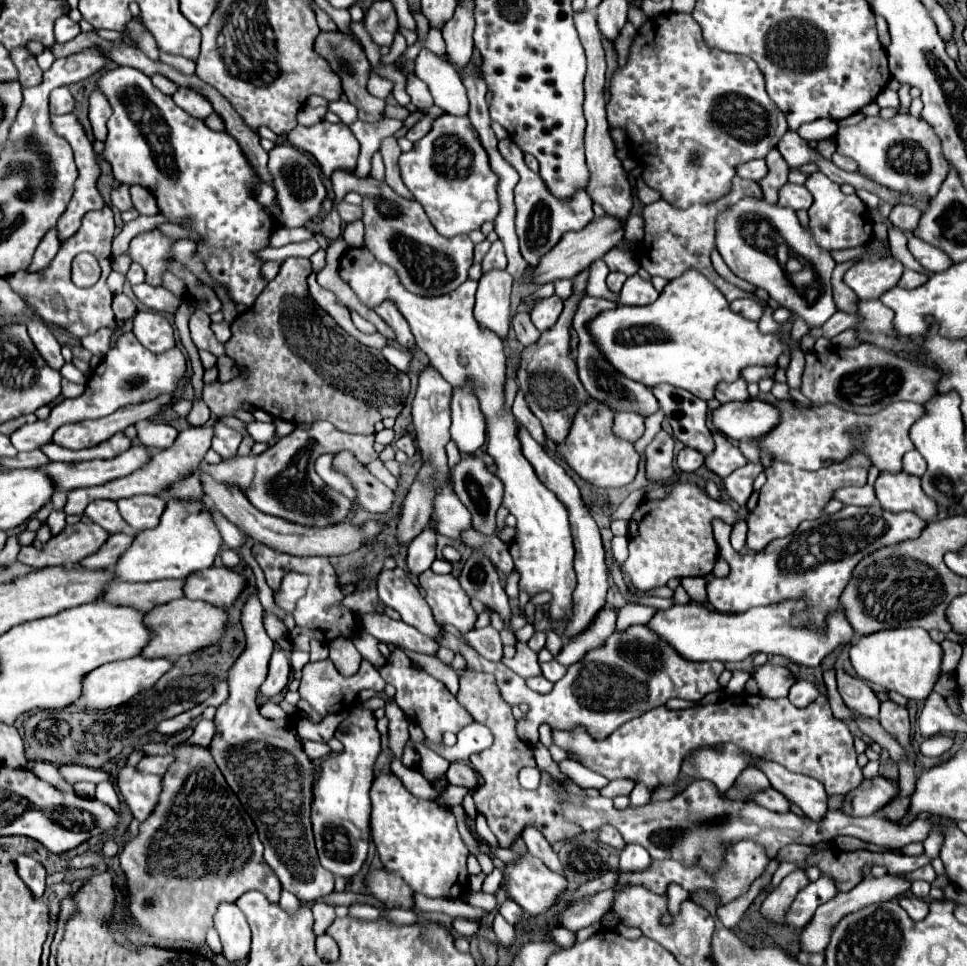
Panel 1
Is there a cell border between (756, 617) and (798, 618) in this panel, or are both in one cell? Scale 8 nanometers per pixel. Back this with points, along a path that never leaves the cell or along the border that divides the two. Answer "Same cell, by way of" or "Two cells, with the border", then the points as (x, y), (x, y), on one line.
Two cells, with the border (796, 608), (788, 617), (789, 626), (795, 628), (816, 627), (818, 631), (824, 631), (827, 618), (834, 614), (834, 611), (840, 609)

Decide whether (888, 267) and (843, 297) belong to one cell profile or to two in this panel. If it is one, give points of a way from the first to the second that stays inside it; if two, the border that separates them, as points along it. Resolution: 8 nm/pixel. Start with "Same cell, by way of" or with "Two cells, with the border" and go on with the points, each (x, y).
Two cells, with the border (859, 301), (857, 294), (843, 282), (843, 276), (845, 276), (845, 272), (853, 264), (861, 260), (875, 261), (880, 257)

